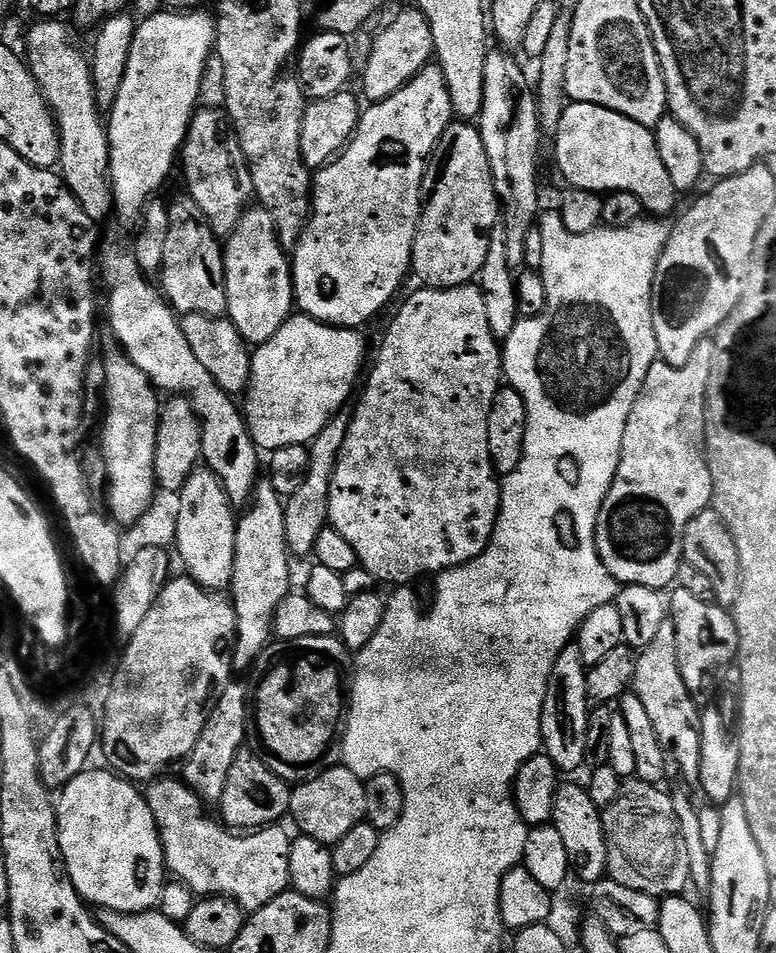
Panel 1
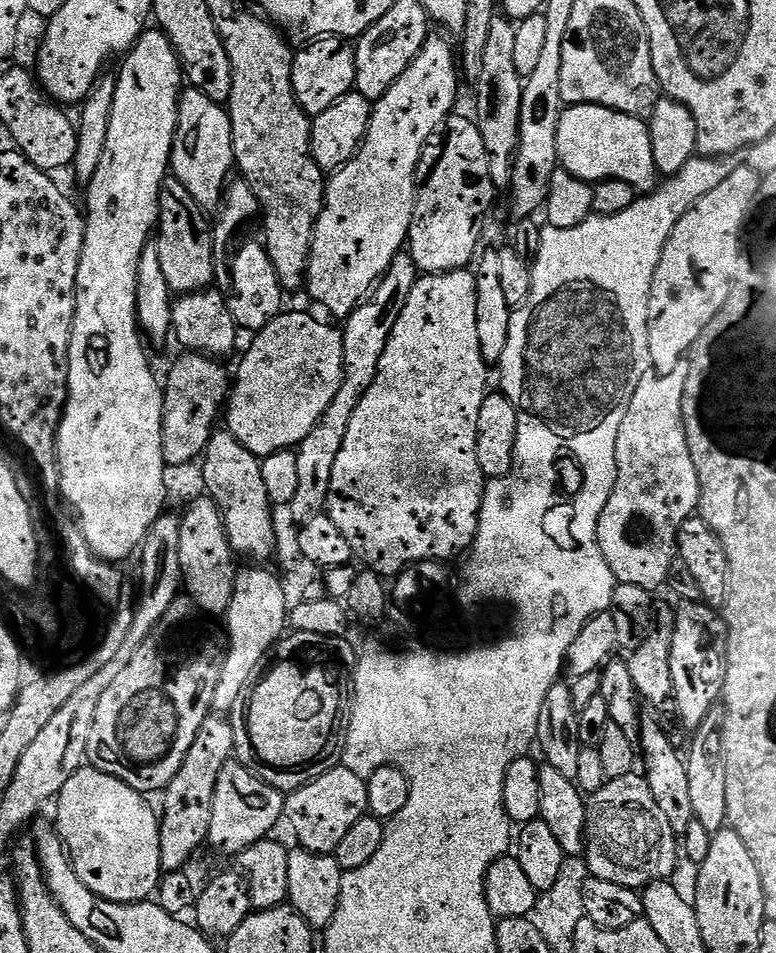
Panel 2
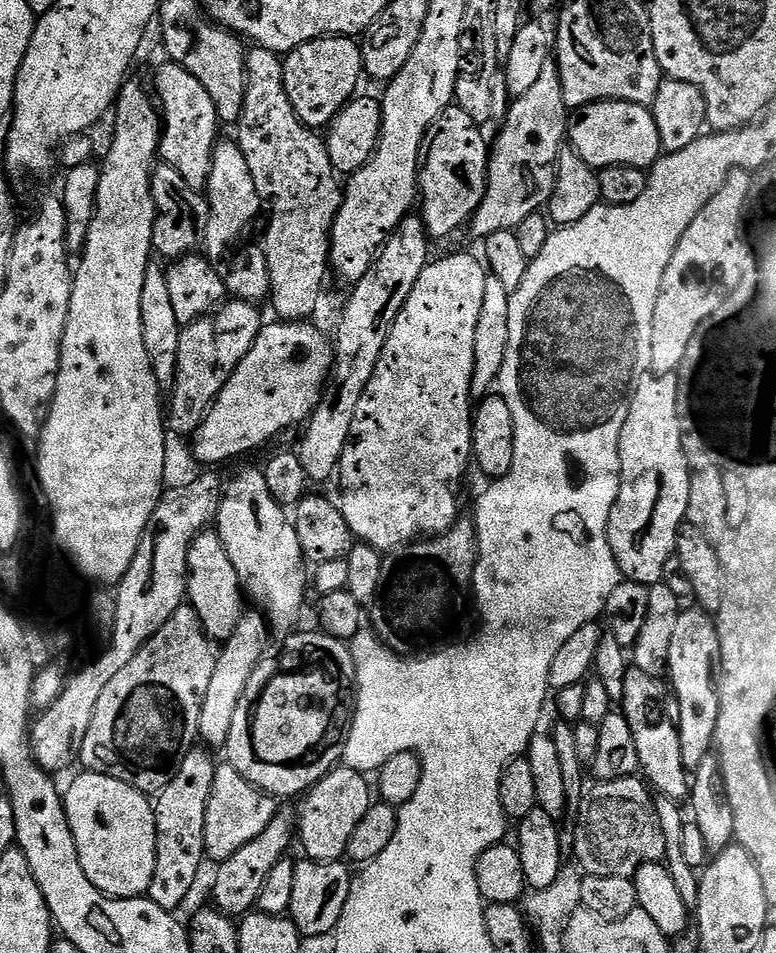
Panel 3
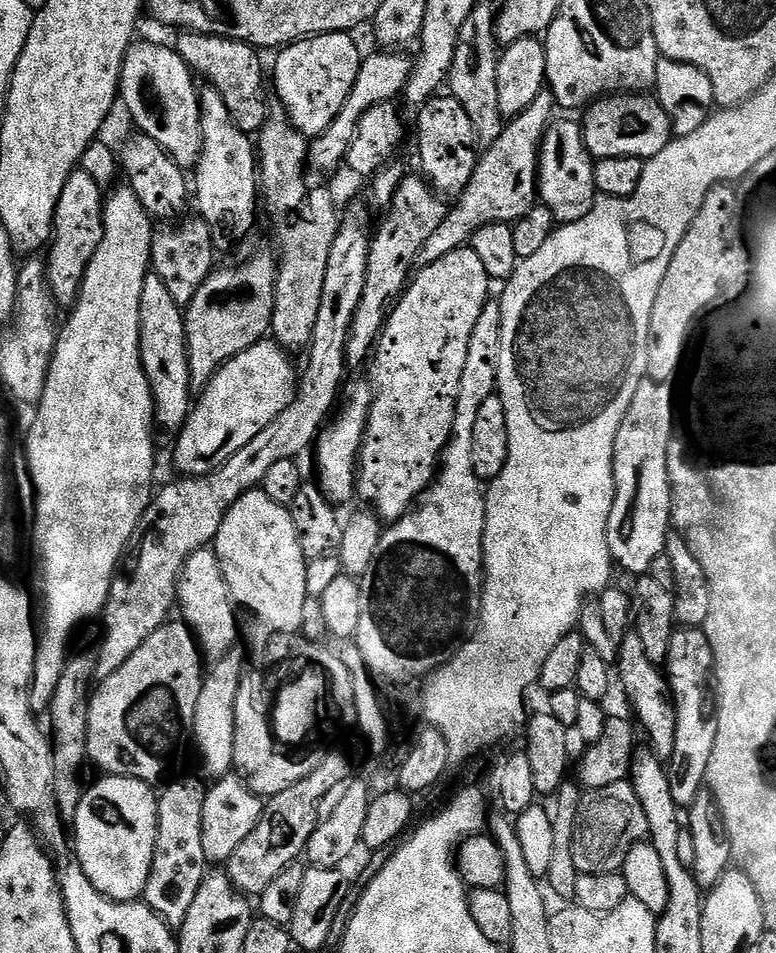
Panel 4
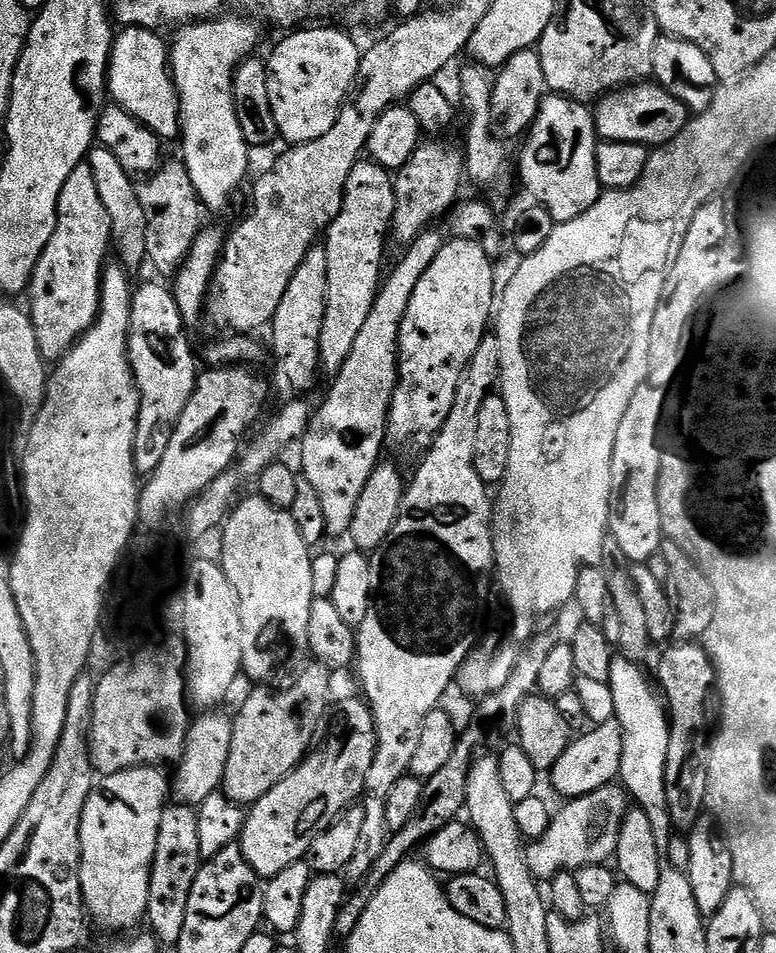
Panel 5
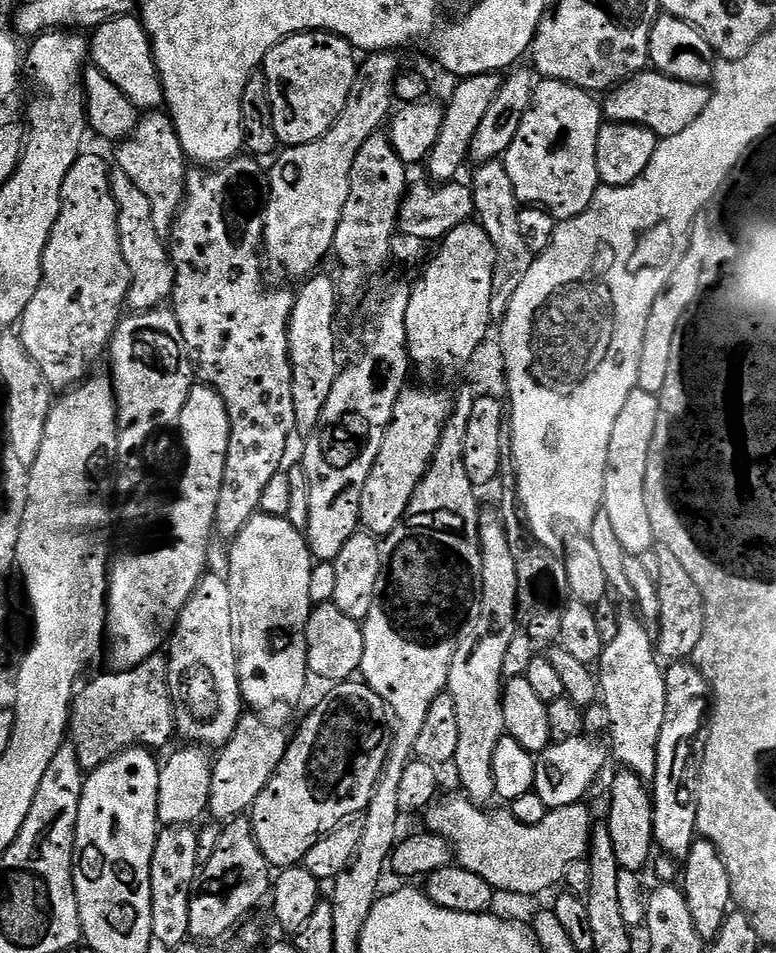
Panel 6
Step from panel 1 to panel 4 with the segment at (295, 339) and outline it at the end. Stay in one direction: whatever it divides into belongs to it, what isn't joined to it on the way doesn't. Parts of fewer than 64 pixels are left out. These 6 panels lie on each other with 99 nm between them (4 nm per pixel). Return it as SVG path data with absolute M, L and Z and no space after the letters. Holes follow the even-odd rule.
M265 338L242 350L242 354L227 360L212 375L212 381L199 393L186 422L175 437L176 449L172 452L172 460L180 471L177 473L184 476L204 476L207 472L220 468L230 457L238 454L238 450L242 450L242 446L246 446L250 438L258 438L258 434L262 434L262 430L266 430L266 426L270 426L270 422L274 422L274 418L278 418L278 414L282 414L282 410L292 404L296 399L298 372L297 369L292 369L292 360L288 356L291 355L275 340Z

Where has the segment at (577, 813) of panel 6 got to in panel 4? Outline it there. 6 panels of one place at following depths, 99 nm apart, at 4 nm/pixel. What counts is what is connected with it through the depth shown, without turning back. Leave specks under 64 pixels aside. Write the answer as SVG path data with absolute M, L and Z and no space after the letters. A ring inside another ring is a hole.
M627 779L610 786L593 788L580 797L580 809L574 830L574 866L581 874L606 874L621 871L632 845L648 840L646 810L634 794L634 786Z

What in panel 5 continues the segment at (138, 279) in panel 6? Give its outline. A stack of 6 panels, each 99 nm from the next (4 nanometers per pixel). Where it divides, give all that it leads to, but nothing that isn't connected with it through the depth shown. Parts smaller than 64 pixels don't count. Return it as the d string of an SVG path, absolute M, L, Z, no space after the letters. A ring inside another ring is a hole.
M103 146L93 147L88 153L86 162L90 166L90 174L94 174L94 186L98 186L98 194L102 197L102 206L106 206L106 214L112 219L112 244L114 252L120 255L119 263L129 273L135 274L140 267L145 267L146 254L146 214L142 210L142 202L136 193L137 181L131 172L110 154Z

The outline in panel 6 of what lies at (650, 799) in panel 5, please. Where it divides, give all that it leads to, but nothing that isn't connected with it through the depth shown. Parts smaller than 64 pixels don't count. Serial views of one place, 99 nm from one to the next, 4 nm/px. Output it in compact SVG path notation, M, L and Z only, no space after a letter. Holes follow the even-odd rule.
M621 611L618 635L603 645L598 661L599 699L602 704L604 700L608 724L612 727L610 752L614 760L620 763L621 769L650 782L656 773L659 738L666 718L665 669L658 659L649 625L635 611L632 612Z

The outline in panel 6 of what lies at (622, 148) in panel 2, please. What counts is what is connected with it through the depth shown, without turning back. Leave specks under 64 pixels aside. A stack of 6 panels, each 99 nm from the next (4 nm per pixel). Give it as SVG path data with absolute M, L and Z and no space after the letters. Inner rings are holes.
M645 70L617 84L602 100L602 116L614 124L637 124L649 128L658 138L677 136L710 107L712 93L703 84L670 78L655 70Z

